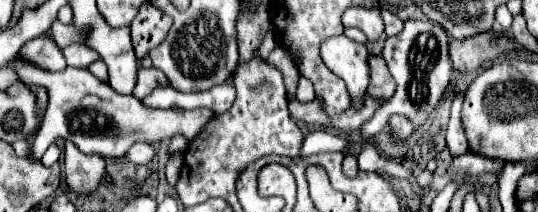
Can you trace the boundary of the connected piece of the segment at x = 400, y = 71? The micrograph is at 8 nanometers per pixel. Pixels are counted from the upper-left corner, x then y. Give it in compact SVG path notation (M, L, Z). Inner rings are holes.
M430 20L404 22L404 30L398 36L386 40L382 56L398 88L396 94L382 106L382 110L362 126L362 142L370 142L372 136L376 136L386 126L388 116L394 112L408 116L416 128L422 126L424 120L430 116L432 108L436 106L436 102L440 100L440 96L444 94L452 76L452 68L448 60L448 36L444 28L440 28Z

